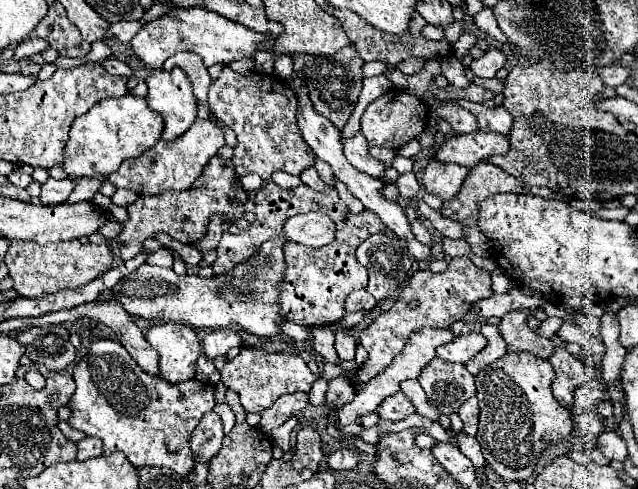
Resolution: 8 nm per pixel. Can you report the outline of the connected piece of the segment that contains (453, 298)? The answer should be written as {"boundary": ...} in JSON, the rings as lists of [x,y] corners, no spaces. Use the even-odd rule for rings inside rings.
{"boundary":[[[456,257],[450,261],[448,269],[444,273],[434,275],[432,271],[418,271],[412,275],[408,287],[402,291],[400,299],[392,305],[390,311],[376,317],[362,333],[360,343],[366,345],[370,353],[370,361],[358,369],[354,383],[364,383],[372,379],[378,371],[382,371],[386,365],[392,363],[392,359],[404,349],[410,335],[414,331],[420,331],[422,327],[450,327],[454,321],[460,321],[462,315],[480,299],[492,297],[494,291],[490,287],[488,271],[476,267],[468,257]],[[412,301],[418,301],[416,307],[412,307]]]}

